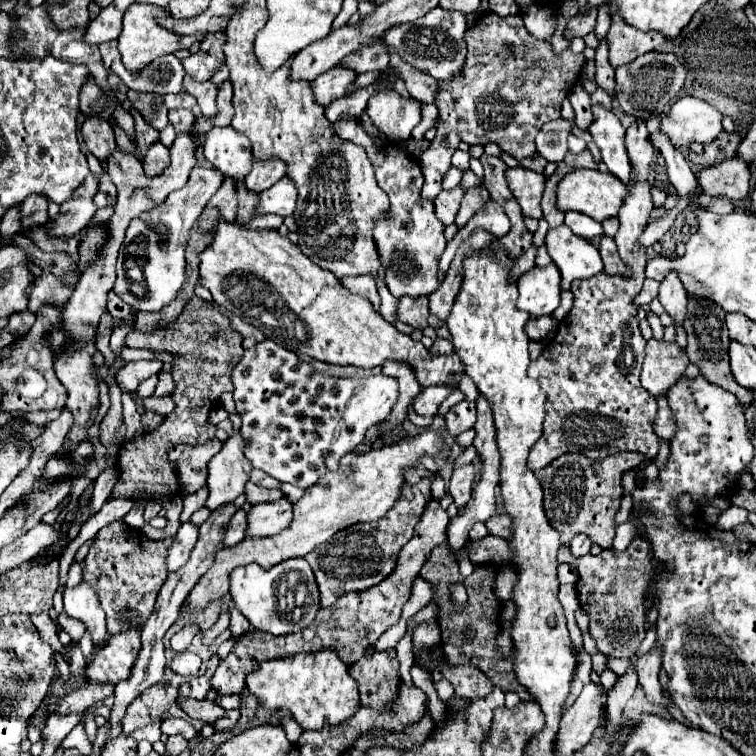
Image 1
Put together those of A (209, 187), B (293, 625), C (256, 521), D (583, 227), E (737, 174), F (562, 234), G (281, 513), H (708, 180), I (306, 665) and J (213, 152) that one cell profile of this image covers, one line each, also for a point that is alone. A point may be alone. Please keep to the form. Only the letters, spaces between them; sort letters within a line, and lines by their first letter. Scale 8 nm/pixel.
A
B
C G
D
E H
F
I
J

